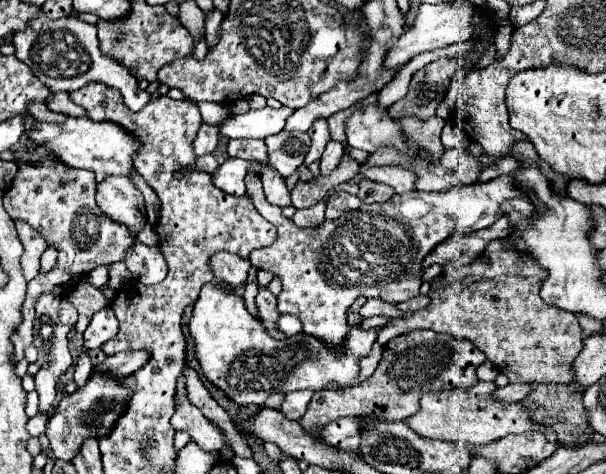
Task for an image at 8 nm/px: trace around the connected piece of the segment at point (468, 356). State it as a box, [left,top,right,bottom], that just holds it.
[298,330,484,436]

